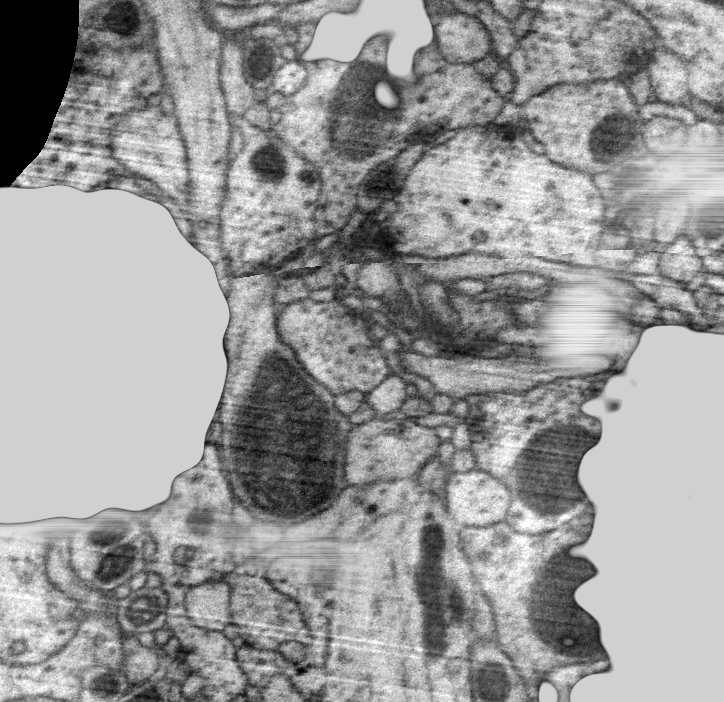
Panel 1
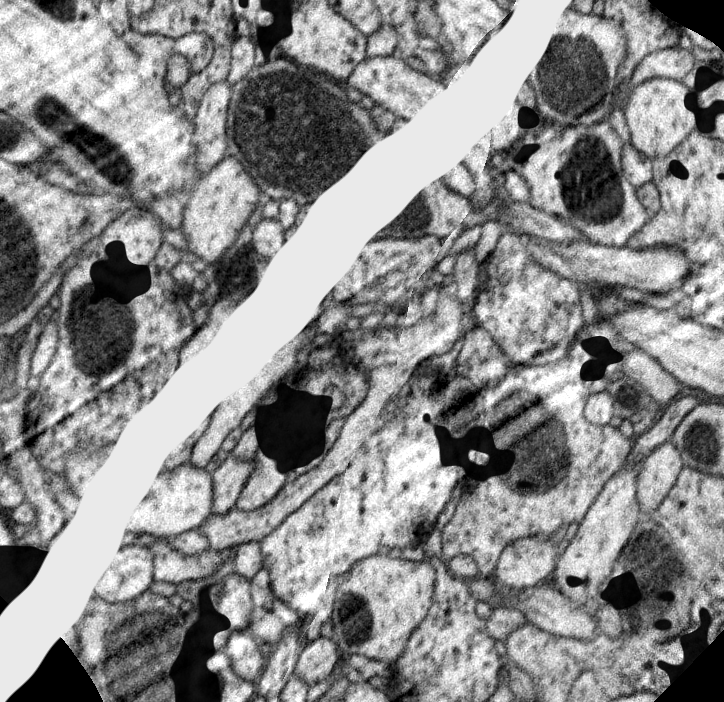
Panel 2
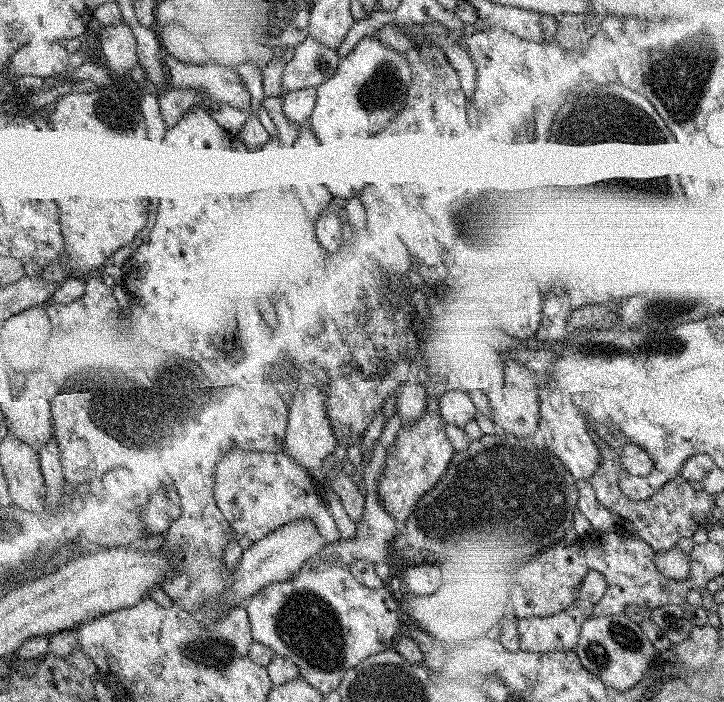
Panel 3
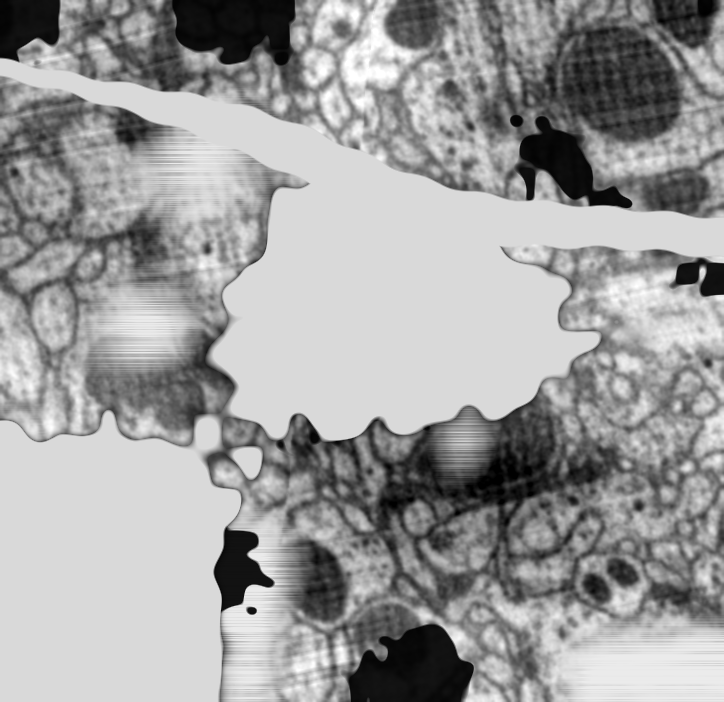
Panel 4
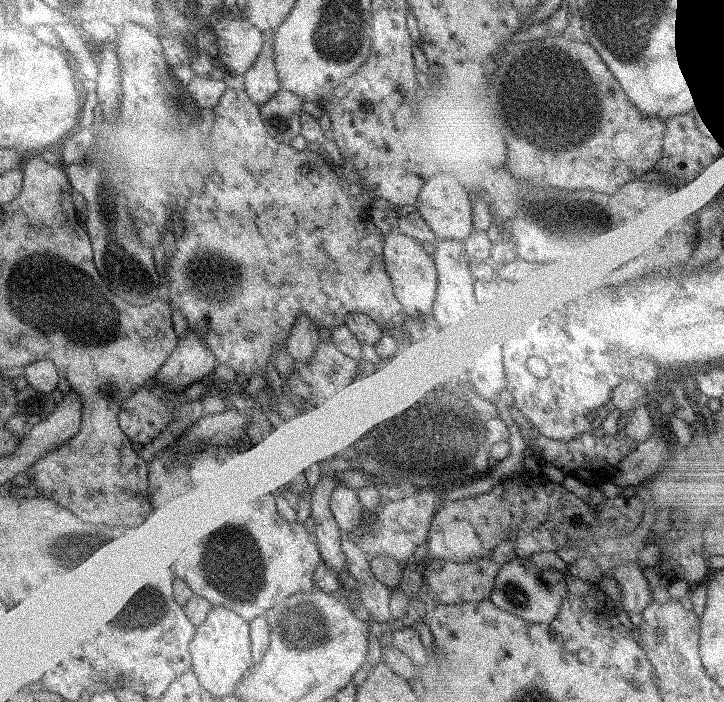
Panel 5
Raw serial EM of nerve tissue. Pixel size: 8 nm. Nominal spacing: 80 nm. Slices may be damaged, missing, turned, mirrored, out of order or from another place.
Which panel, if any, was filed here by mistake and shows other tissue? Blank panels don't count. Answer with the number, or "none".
none

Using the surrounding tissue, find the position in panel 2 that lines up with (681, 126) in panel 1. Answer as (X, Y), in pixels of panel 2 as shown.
(316, 677)

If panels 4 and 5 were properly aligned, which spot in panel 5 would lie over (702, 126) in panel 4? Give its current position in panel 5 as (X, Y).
(626, 150)

